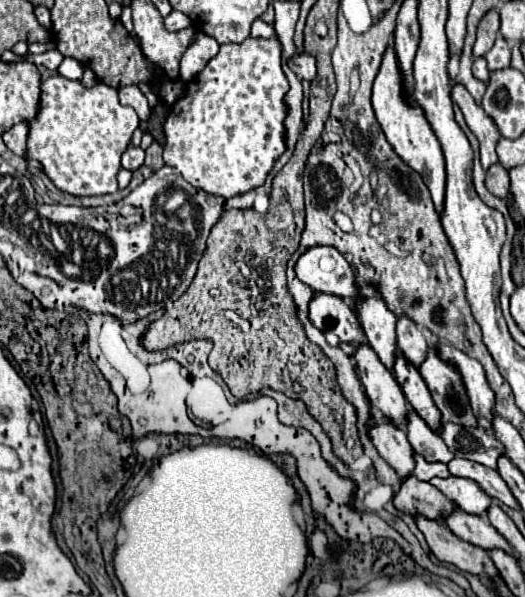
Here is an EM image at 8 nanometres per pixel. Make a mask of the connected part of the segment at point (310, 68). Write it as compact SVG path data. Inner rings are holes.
M300 54L300 56L296 56L296 58L292 58L290 62L288 62L288 66L290 66L290 70L294 72L294 74L298 74L302 80L308 80L308 82L314 82L316 80L316 62L314 62L314 58L310 56L310 54Z

